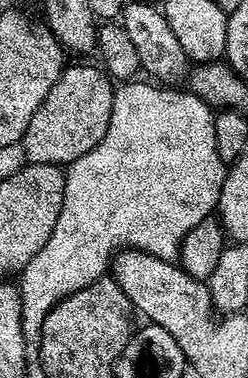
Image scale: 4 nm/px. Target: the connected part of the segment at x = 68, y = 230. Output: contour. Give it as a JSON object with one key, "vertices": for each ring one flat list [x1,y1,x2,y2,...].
{"vertices":[[131,79,115,88,112,119,108,119,104,139,100,139,88,155,65,166,66,182,60,219,56,219,56,227,52,235,48,235,48,243,32,255,17,282,18,293,22,296,22,330,27,346,37,346,48,311,52,311,52,307,68,295,99,281,111,268,115,253,133,249,173,262,184,235,218,208,220,187,226,178,228,165,216,151,211,106,195,93,177,93,177,88,142,80,146,79]]}

